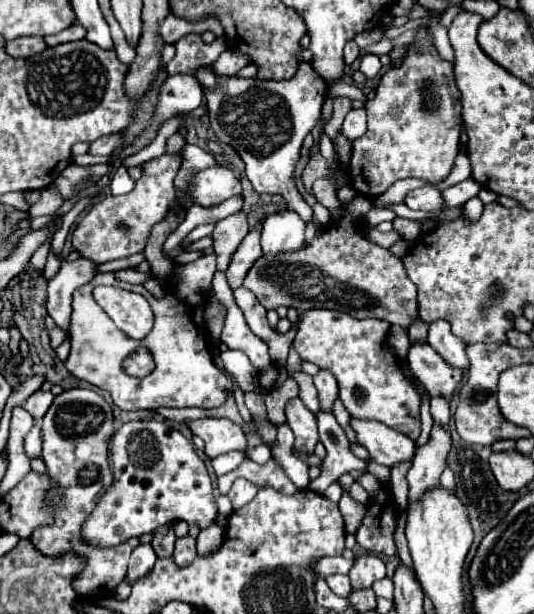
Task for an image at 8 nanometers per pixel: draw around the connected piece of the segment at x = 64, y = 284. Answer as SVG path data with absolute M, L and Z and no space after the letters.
M87 259L63 261L59 273L49 281L47 293L47 315L53 317L59 329L65 331L65 341L55 349L59 359L65 361L71 347L69 337L69 317L71 317L71 295L77 287L81 287L87 279L95 277L95 263Z

